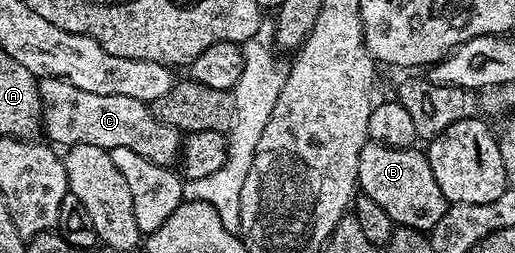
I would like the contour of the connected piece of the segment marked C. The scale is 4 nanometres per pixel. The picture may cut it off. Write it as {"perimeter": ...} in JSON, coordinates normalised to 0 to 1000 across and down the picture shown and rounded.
{"perimeter":[[[111,300],[78,316],[78,395],[85,411],[82,522],[103,573],[165,569],[212,593],[245,577],[245,593],[260,593],[260,609],[276,609],[276,625],[291,625],[301,648],[344,644],[353,526],[338,498],[322,498],[322,482],[307,482],[282,399],[221,372],[175,372],[175,356],[151,356],[151,340]]]}

